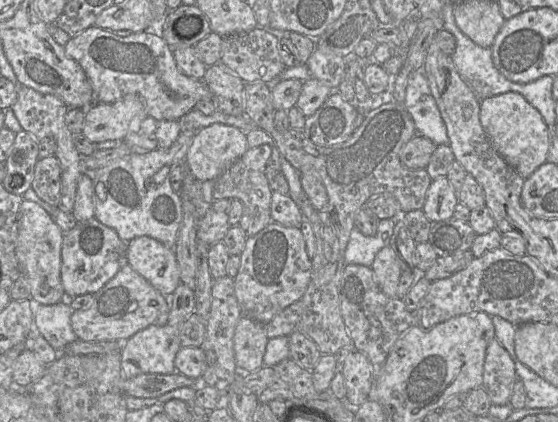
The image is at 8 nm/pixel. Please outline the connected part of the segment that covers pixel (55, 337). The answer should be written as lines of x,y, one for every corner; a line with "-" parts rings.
64,294
62,300
56,304
40,304
34,315
35,329
58,354
65,354
65,347
79,339
71,327
73,309
70,307
69,301
72,299

